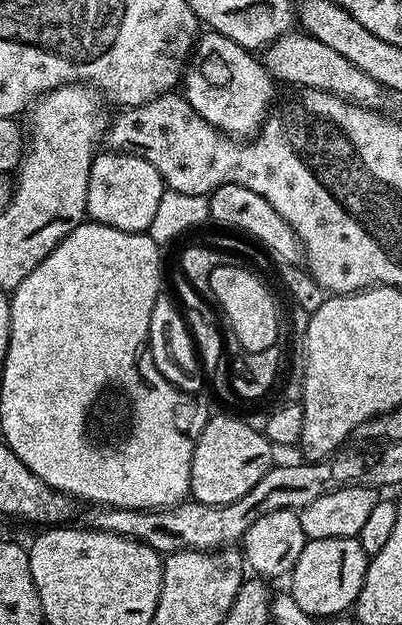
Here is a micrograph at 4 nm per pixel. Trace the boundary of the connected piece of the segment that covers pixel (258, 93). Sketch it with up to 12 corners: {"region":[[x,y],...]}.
{"region":[[210,31],[182,96],[214,129],[259,132],[276,82],[252,50]]}

